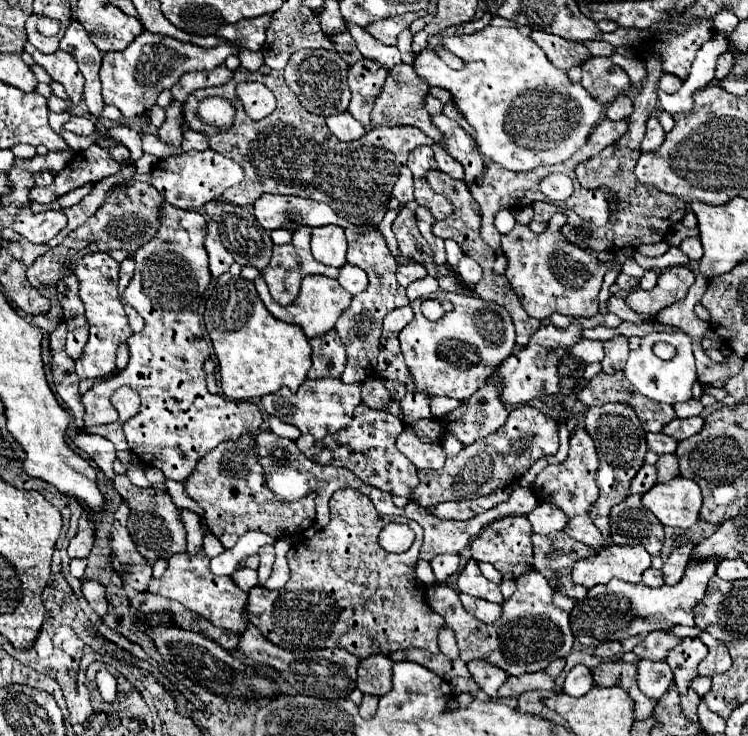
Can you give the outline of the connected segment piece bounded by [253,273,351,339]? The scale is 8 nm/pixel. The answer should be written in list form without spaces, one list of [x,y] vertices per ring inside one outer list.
[[[259,273],[259,277],[253,281],[255,283],[255,289],[261,297],[261,301],[265,303],[265,307],[269,309],[269,313],[285,323],[293,323],[293,325],[299,325],[303,329],[303,333],[307,335],[307,339],[315,339],[315,337],[321,337],[325,335],[327,331],[333,329],[335,321],[339,319],[339,315],[347,309],[347,305],[351,303],[351,295],[335,281],[335,279],[329,279],[329,277],[323,277],[323,275],[305,275],[301,279],[301,289],[299,289],[299,295],[297,299],[289,305],[289,307],[281,307],[279,303],[275,303],[269,295],[269,289],[267,289],[267,283],[263,279],[263,275]]]

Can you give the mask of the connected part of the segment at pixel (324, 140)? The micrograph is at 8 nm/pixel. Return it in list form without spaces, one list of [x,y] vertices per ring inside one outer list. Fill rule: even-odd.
[[[239,67],[227,85],[191,93],[185,101],[183,115],[193,131],[205,129],[205,123],[197,115],[197,107],[203,97],[225,97],[235,107],[233,125],[227,131],[217,129],[209,135],[211,149],[237,161],[245,171],[245,179],[239,185],[223,191],[223,199],[235,205],[253,205],[263,193],[299,195],[331,205],[339,217],[353,225],[379,225],[387,213],[391,189],[399,177],[399,169],[407,165],[409,153],[419,145],[433,145],[433,139],[421,133],[421,129],[405,125],[375,127],[367,131],[363,139],[343,143],[327,129],[323,117],[311,115],[301,107],[299,99],[285,83],[283,71],[279,69],[263,67],[251,73]],[[241,81],[261,81],[275,93],[277,107],[263,121],[249,119],[243,105],[235,97],[235,87]]]

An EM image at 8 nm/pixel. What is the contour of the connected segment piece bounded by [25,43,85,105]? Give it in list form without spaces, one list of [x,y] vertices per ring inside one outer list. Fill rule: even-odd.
[[[31,43],[25,45],[25,51],[35,59],[37,65],[41,65],[51,75],[53,81],[59,81],[65,87],[69,101],[73,105],[79,105],[79,101],[83,99],[85,79],[79,73],[75,57],[71,57],[71,53],[65,53],[65,51],[55,51],[51,55],[45,55],[45,53],[37,51]]]

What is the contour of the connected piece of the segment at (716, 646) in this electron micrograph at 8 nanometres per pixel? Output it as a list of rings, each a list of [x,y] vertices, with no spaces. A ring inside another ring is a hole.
[[[701,631],[699,639],[709,649],[709,655],[699,663],[699,675],[713,677],[713,675],[719,675],[725,671],[729,671],[732,665],[732,659],[729,657],[729,653],[727,653],[727,647],[719,639],[711,637],[705,631]]]

